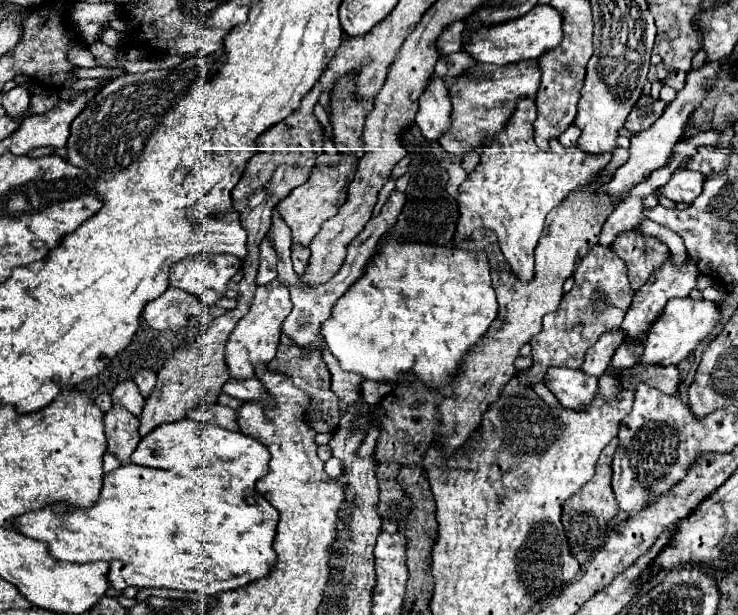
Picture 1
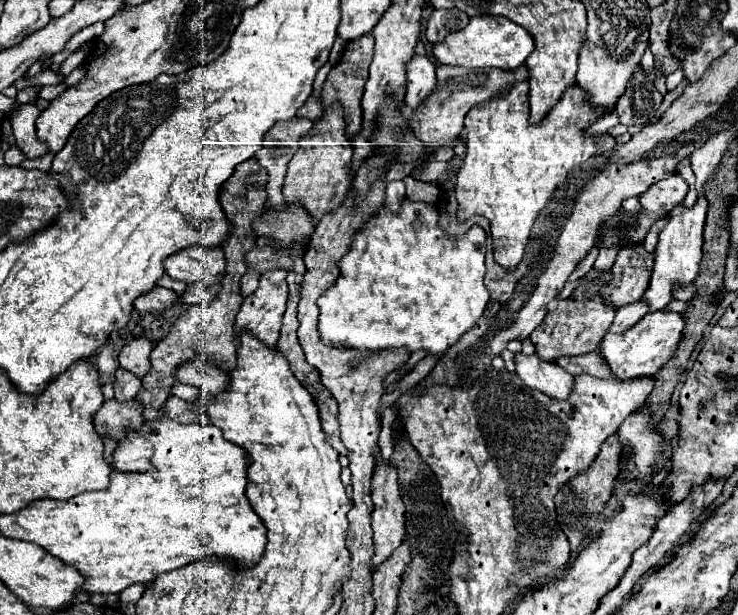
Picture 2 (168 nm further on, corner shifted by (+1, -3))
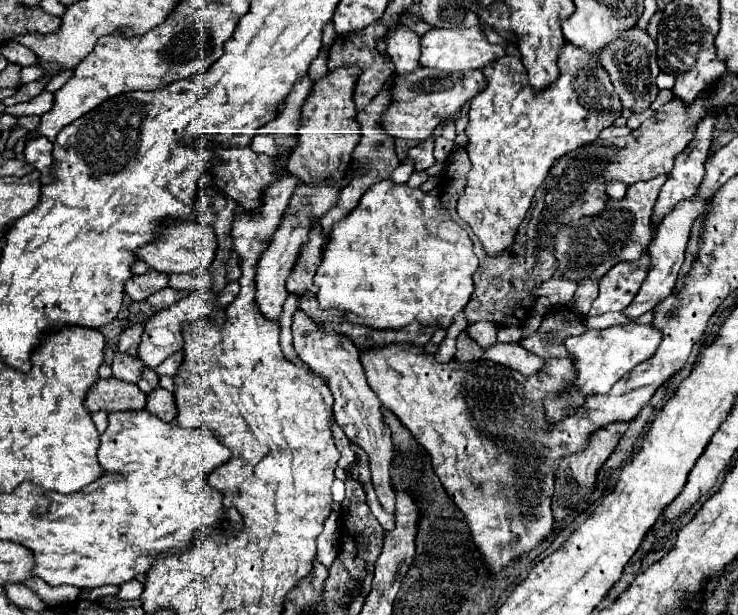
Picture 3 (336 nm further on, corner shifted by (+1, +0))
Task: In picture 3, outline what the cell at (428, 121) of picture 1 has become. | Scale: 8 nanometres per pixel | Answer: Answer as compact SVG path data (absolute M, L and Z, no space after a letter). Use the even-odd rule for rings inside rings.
M407 26L401 28L401 32L393 32L393 36L389 36L387 52L389 52L391 62L395 64L395 74L399 74L399 76L407 76L413 70L421 68L419 38Z

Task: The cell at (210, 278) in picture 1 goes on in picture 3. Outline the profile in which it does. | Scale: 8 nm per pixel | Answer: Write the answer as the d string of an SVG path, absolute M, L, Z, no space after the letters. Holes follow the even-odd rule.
M193 222L193 224L169 224L169 232L165 232L161 240L141 248L141 252L137 254L153 270L159 270L165 274L183 274L199 268L209 268L215 260L215 252L217 252L217 238L213 228L201 222Z

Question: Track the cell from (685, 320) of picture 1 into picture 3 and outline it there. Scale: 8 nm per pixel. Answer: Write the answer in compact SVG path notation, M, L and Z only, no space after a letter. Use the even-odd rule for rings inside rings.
M619 324L603 330L589 330L581 336L571 336L565 340L565 346L575 356L575 368L577 368L577 380L575 390L567 398L545 398L545 410L549 420L561 420L573 412L579 404L583 404L585 396L589 394L605 394L609 388L627 372L631 372L637 364L649 360L657 346L663 340L663 332L655 328L653 324Z

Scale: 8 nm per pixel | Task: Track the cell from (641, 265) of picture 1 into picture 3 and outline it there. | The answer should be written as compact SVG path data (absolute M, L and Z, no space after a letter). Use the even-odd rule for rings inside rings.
M645 252L641 260L621 262L613 266L601 280L599 280L599 296L595 298L587 316L599 316L613 310L623 310L629 306L639 292L645 276L649 274L651 256Z

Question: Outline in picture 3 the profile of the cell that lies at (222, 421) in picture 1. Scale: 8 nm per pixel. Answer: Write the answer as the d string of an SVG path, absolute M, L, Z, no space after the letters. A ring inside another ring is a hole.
M155 388L149 396L147 396L147 412L151 412L153 416L157 416L163 422L173 422L177 416L177 406L175 406L175 396L169 390L163 388Z

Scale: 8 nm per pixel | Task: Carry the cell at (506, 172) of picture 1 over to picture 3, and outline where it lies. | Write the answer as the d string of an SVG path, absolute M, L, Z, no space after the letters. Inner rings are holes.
M565 44L565 48L561 50L561 60L559 60L561 76L557 84L549 86L541 94L535 94L533 88L529 88L527 74L517 46L505 46L505 48L507 52L503 57L489 63L483 69L488 81L487 88L471 100L469 124L465 128L465 134L469 138L467 154L473 166L467 174L465 192L457 204L457 214L473 228L475 236L481 240L489 256L499 256L513 246L517 228L525 220L525 214L531 206L531 200L537 188L545 182L555 162L565 154L569 154L571 150L577 150L597 140L599 132L611 126L615 118L619 118L621 114L621 102L617 100L609 74L603 70L601 64L593 64L589 56L585 56L583 52L577 52L573 44Z

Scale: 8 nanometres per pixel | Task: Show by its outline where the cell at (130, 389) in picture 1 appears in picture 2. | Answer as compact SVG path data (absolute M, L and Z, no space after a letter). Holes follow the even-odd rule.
M119 367L115 373L115 399L117 401L133 399L139 393L139 389L141 389L141 379L131 371Z

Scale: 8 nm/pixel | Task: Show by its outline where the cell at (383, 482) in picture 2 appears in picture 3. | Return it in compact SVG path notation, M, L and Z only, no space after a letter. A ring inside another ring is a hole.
M299 310L293 316L293 340L295 350L299 358L317 374L321 376L335 398L335 422L343 428L347 438L361 446L369 456L369 468L371 468L371 482L377 492L377 498L385 512L395 516L395 490L389 478L391 462L393 462L393 444L391 444L391 432L387 424L383 422L381 414L381 402L377 400L375 392L369 388L365 380L365 370L359 362L359 352L355 344L337 332L315 332L313 324L309 324L309 318Z

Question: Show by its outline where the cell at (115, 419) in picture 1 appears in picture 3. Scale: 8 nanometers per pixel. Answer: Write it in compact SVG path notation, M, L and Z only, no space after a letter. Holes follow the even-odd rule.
M117 378L99 380L85 398L85 408L95 414L99 410L111 412L123 412L123 410L143 410L145 408L145 392L139 390L135 384L125 384Z

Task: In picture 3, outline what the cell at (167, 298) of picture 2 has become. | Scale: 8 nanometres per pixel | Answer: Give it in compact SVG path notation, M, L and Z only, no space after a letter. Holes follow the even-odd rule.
M149 272L143 276L133 276L125 282L125 294L129 294L133 300L141 302L147 300L151 294L163 290L169 286L169 276L163 272Z

